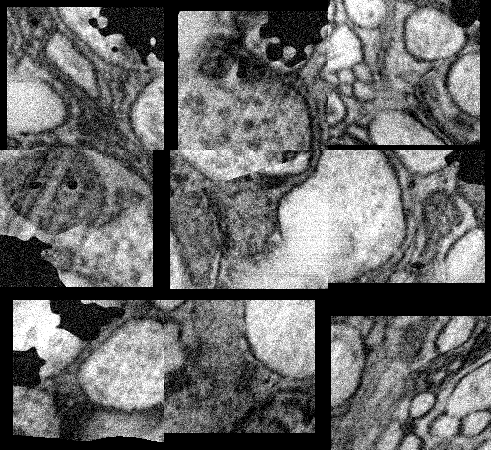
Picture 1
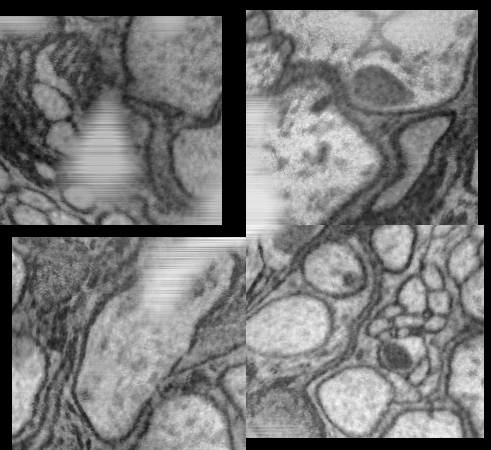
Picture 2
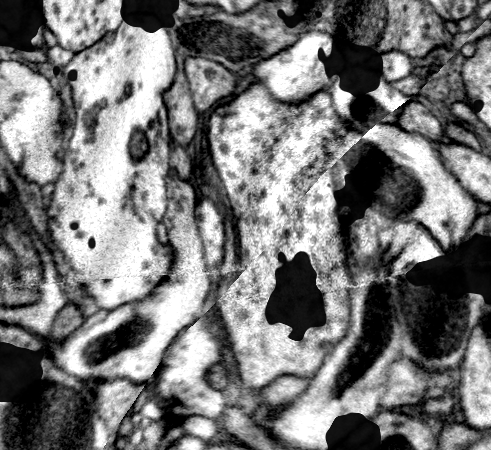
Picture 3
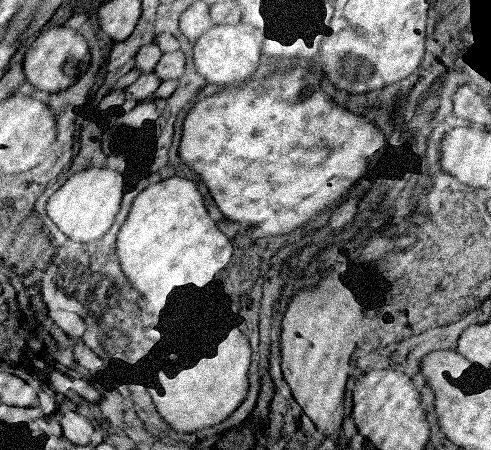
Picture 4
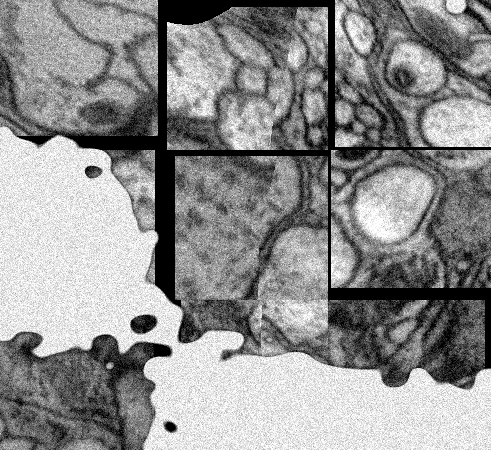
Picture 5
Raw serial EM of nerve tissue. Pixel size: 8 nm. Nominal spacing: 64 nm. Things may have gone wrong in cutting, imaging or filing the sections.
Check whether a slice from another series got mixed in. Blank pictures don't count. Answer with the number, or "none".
3

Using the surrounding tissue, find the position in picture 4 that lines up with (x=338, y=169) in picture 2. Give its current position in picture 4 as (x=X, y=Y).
(x=337, y=155)

